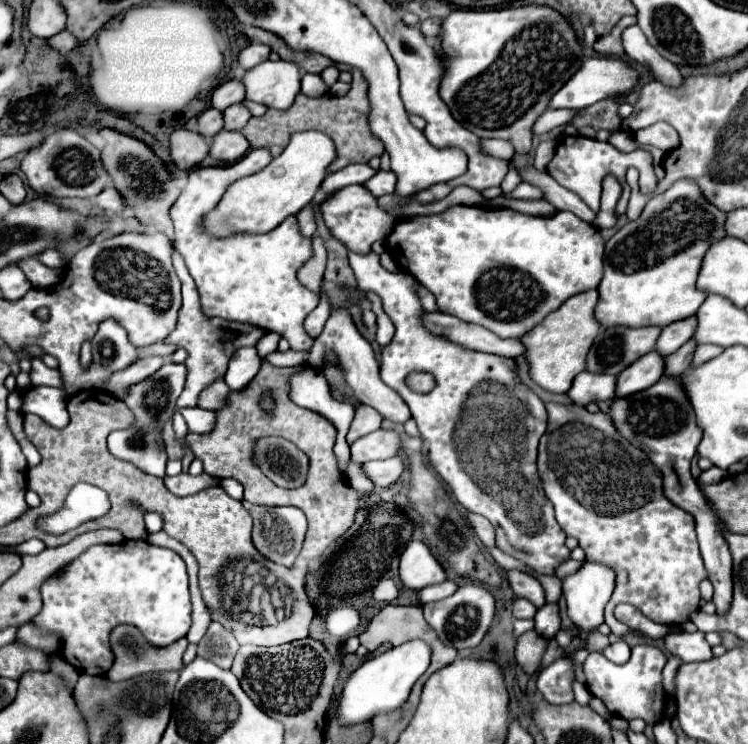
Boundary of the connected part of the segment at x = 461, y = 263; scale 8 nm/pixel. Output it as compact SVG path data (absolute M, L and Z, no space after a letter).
M457 205L457 207L449 207L447 211L439 213L439 215L429 215L429 217L411 217L411 219L403 219L397 221L397 227L393 227L393 231L389 233L389 237L385 239L385 251L389 251L393 255L393 259L397 257L397 263L403 271L411 273L425 289L429 289L435 297L437 297L437 305L443 313L455 315L467 323L475 323L481 325L489 331L493 331L499 337L521 337L527 331L531 331L535 325L539 325L551 311L559 309L561 303L565 303L571 295L595 289L601 279L603 279L603 251L605 251L605 241L599 235L599 231L585 223L583 219L577 219L577 215L569 213L569 211L559 211L551 217L533 217L533 215L525 215L507 207L465 207L465 205Z

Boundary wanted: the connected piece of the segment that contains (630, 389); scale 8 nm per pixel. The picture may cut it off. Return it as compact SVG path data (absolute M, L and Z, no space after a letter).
M655 349L649 355L643 355L637 359L637 363L629 365L617 381L617 397L633 395L641 389L647 389L655 385L665 373L665 357Z

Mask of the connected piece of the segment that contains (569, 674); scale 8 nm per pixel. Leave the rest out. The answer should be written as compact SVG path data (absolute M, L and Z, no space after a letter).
M579 649L571 657L561 657L539 673L537 689L545 701L573 701L573 683L575 683L575 663L583 665L589 651Z

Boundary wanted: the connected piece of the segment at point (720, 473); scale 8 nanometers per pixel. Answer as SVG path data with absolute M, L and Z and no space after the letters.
M711 467L711 469L703 471L697 481L701 481L701 483L719 483L719 481L723 481L727 475L729 475L729 471L719 469L719 467Z

